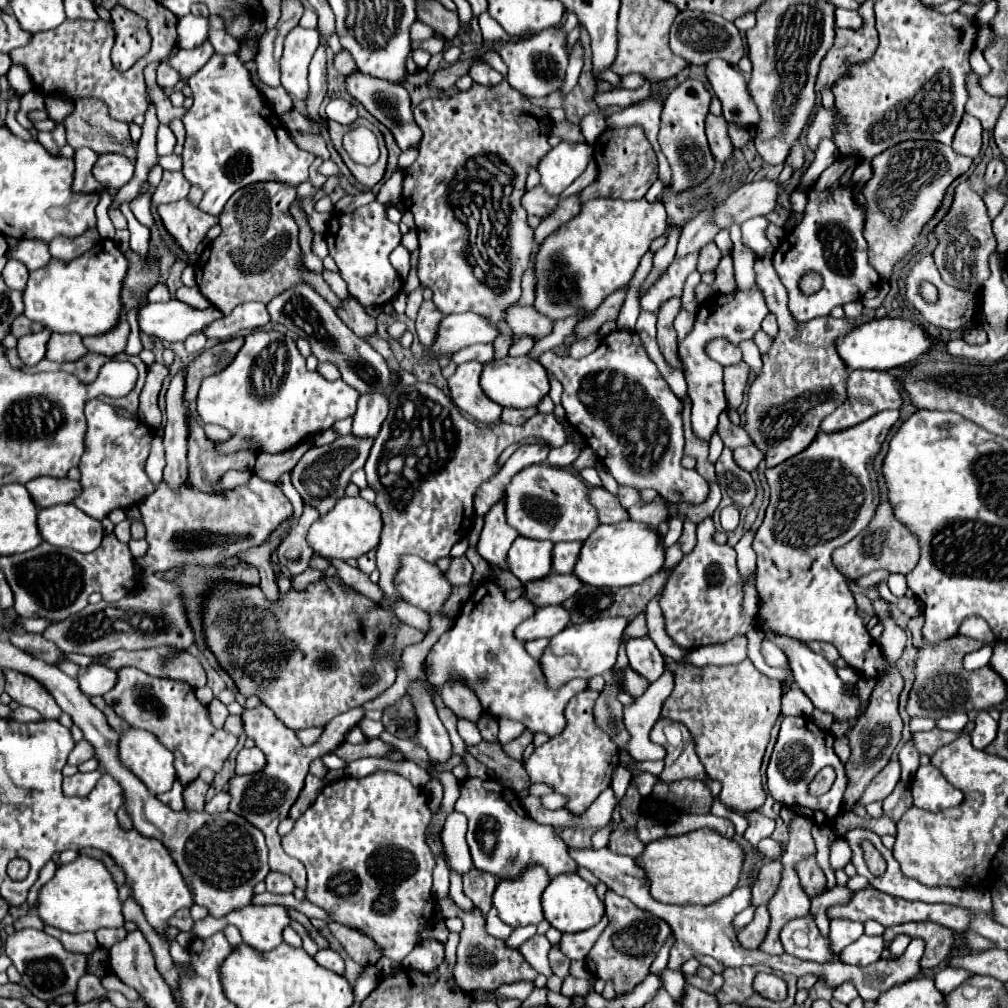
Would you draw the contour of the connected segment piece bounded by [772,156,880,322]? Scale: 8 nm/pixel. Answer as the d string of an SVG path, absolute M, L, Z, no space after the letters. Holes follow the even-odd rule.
M858 156L838 158L822 172L818 182L808 192L808 204L802 222L774 252L774 268L788 290L788 310L798 322L828 316L832 308L860 300L864 292L876 286L880 280L876 270L868 266L866 240L862 236L864 210L854 202L852 196L852 172L856 164ZM806 272L818 272L824 280L822 288L814 294L804 294L800 290L800 278Z

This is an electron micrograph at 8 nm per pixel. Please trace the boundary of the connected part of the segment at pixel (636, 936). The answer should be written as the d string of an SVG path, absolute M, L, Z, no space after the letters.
M606 890L604 904L606 904L608 926L604 928L604 932L598 936L592 950L588 952L586 966L600 980L604 982L612 980L614 992L618 996L624 996L624 994L630 994L634 986L638 986L648 976L648 968L652 960L658 956L664 942L670 938L672 928L662 918L646 910L640 910L628 898L618 896L612 890Z

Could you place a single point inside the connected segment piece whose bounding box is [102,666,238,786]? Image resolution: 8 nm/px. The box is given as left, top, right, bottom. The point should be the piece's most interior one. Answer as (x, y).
(170, 710)

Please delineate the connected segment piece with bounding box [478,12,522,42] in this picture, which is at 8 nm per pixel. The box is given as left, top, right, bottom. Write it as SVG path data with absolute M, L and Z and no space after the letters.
M482 12L480 18L478 18L478 22L480 22L480 28L482 28L482 36L484 36L484 40L490 40L490 42L492 42L492 38L500 38L500 36L502 36L502 40L508 38L508 40L512 40L512 42L522 40L522 38L512 38L512 36L504 34L504 30L496 24L496 20L492 20L492 16L490 16L488 12Z

